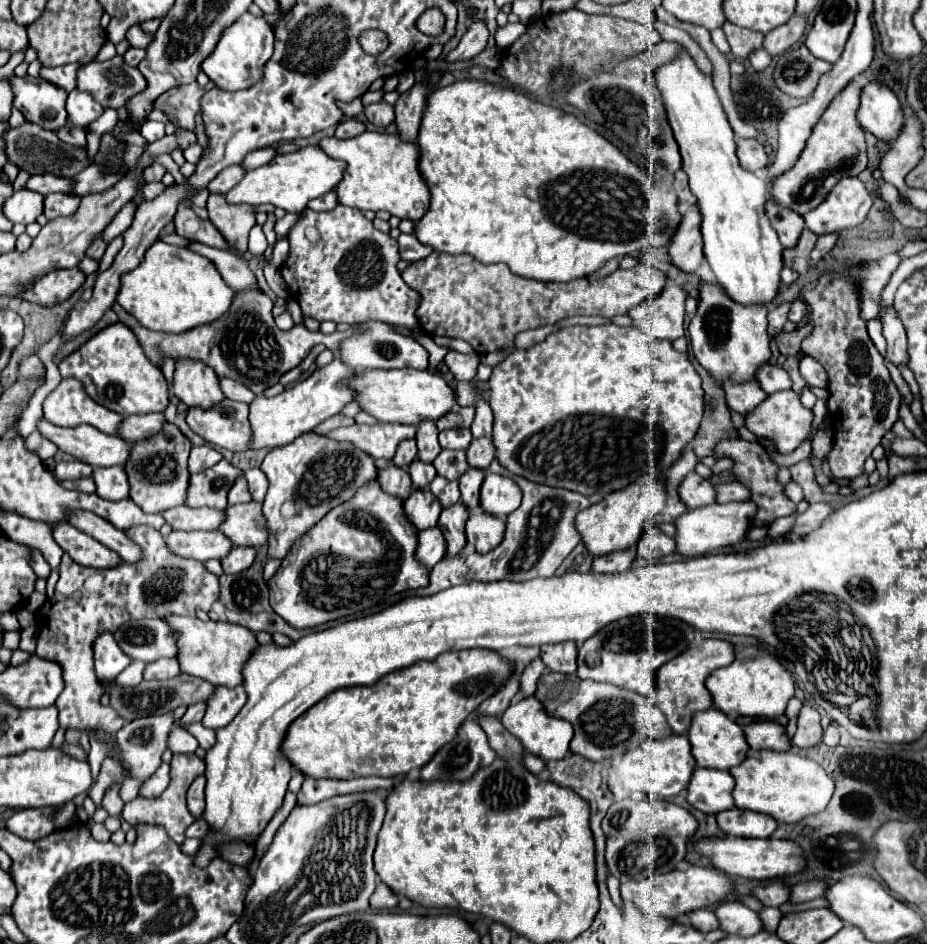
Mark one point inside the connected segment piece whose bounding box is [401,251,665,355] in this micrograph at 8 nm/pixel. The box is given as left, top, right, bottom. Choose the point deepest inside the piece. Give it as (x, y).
(486, 305)

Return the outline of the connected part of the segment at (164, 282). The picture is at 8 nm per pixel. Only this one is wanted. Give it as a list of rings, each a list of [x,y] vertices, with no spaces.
[[[155,241],[137,269],[121,277],[115,303],[131,313],[143,327],[151,331],[183,333],[191,327],[211,323],[229,311],[235,291],[225,285],[219,271],[209,259],[177,245]]]

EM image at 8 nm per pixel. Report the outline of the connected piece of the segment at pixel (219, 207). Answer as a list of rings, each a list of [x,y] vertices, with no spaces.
[[[209,195],[207,211],[211,223],[225,235],[229,243],[229,251],[233,255],[243,257],[247,251],[247,235],[249,229],[255,225],[255,213],[251,205],[225,205],[223,195]]]

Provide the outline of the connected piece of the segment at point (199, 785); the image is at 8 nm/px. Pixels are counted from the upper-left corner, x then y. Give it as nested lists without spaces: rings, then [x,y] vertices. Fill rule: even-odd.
[[[199,775],[191,783],[189,793],[187,793],[187,803],[189,803],[191,815],[195,815],[199,819],[203,815],[203,811],[205,811],[205,777],[203,775]]]

